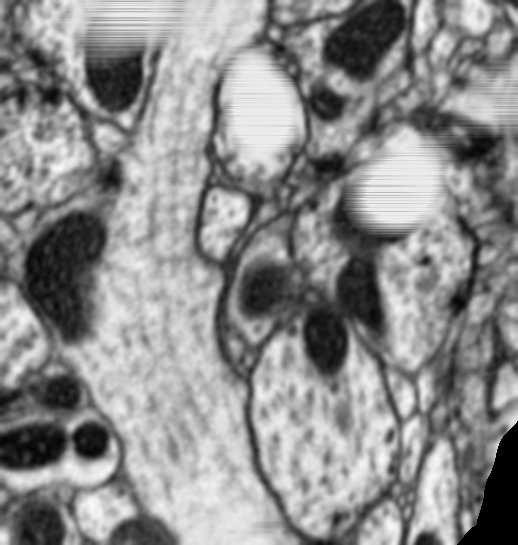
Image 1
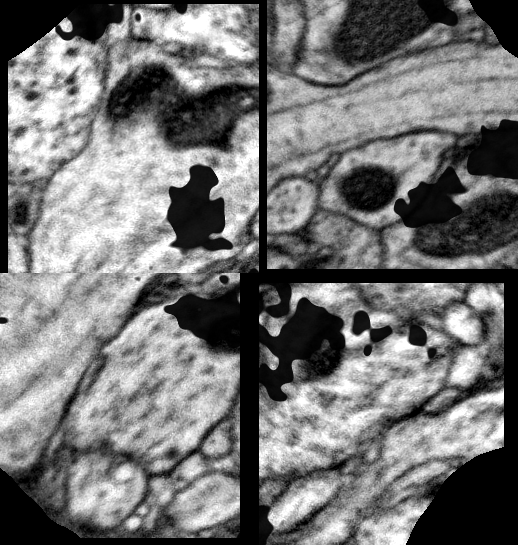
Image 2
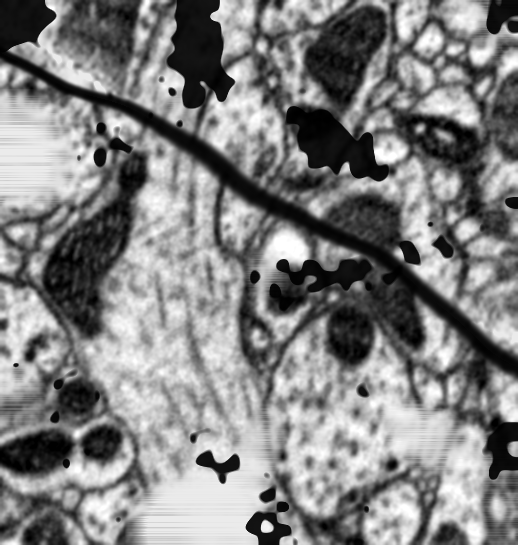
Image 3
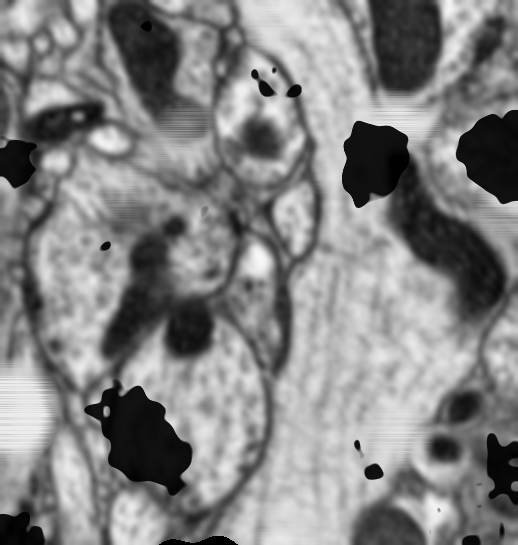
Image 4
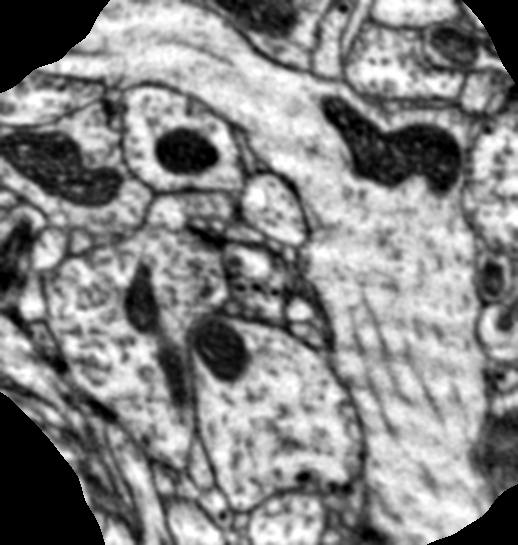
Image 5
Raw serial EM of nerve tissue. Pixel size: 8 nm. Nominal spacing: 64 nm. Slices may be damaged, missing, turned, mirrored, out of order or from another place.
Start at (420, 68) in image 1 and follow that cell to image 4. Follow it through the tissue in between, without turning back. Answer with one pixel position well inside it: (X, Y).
(76, 62)

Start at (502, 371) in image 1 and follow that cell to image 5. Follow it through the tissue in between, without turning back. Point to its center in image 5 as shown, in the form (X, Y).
(119, 541)

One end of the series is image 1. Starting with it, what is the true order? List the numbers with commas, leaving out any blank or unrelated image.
1, 3, 4, 5, 2

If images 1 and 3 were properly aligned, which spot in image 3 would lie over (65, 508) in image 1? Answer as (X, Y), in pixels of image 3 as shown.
(71, 514)

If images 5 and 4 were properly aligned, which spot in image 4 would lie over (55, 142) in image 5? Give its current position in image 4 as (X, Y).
(160, 39)

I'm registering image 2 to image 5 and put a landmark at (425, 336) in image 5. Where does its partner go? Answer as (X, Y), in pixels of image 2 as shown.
(52, 275)

